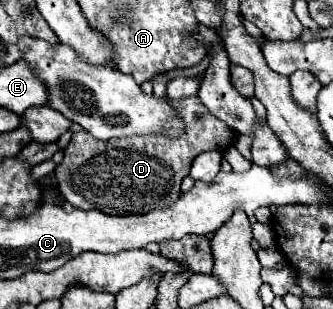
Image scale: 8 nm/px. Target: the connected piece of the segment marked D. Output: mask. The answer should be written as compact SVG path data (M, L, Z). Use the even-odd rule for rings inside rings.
M185 97L179 101L171 101L171 105L179 111L181 119L185 119L187 123L187 131L179 139L163 139L163 135L147 135L147 137L97 141L87 131L73 133L71 143L65 147L65 157L61 165L57 165L55 169L59 193L63 195L63 199L77 209L95 209L95 211L105 211L107 215L141 215L153 211L155 207L165 207L167 203L173 203L181 193L179 189L181 179L189 175L191 161L195 159L195 155L213 149L225 151L233 141L233 131L215 115L211 115L207 107L203 107L199 97Z

